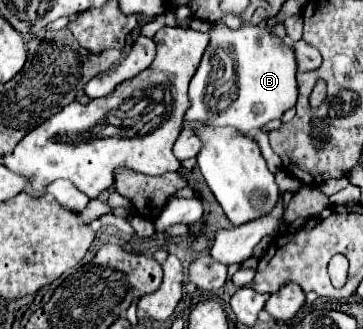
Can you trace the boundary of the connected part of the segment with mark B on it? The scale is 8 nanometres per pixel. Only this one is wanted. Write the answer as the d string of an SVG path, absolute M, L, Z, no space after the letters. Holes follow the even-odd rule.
M223 20L211 22L209 28L209 46L201 58L201 64L191 80L189 86L189 98L191 108L185 114L185 126L179 134L173 154L179 158L179 162L193 158L199 152L199 138L191 134L191 122L203 120L211 126L231 126L237 130L243 130L245 134L253 134L269 120L281 118L283 112L295 106L297 102L297 62L293 44L281 40L273 30L261 24L241 24L237 30L229 28ZM215 46L231 46L231 54L235 54L235 66L239 66L239 98L223 110L223 114L215 114L215 110L207 110L207 102L203 102L203 86L207 86L207 74L211 74L211 54L215 54Z

